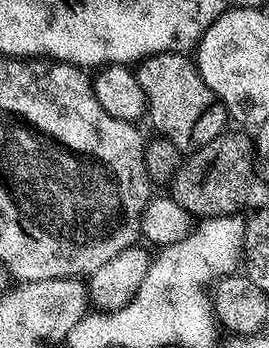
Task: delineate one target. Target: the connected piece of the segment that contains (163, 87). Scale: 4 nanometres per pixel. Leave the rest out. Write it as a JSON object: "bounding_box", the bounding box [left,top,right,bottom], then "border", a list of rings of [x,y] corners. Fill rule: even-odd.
{"bounding_box":[135,51,230,153],"border":[[[167,51],[152,55],[135,68],[138,85],[146,93],[147,118],[157,127],[163,138],[169,139],[180,152],[191,153],[202,145],[214,141],[224,134],[230,123],[230,116],[221,99],[202,81],[195,62],[187,54]]]}

